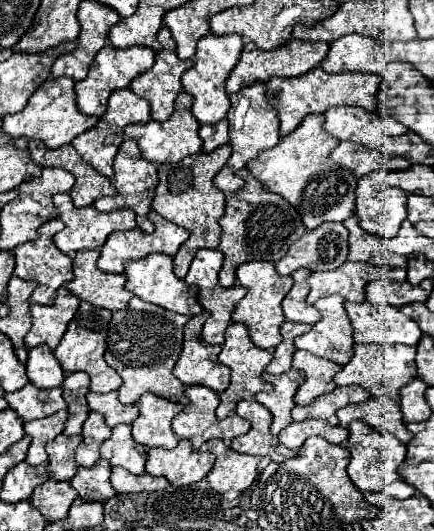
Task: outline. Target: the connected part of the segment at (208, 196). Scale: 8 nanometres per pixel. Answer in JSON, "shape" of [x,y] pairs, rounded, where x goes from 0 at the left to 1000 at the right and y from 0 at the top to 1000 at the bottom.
{"shape":[[[509,273],[486,288],[463,284],[454,292],[435,292],[426,299],[417,299],[412,307],[399,307],[399,311],[380,307],[366,315],[366,348],[357,360],[353,394],[371,409],[435,431],[435,439],[440,439],[435,450],[417,461],[412,476],[399,484],[403,518],[412,525],[426,525],[431,507],[459,469],[500,469],[500,461],[505,461],[505,443],[509,443],[505,409],[518,394],[518,367],[491,348],[491,333],[518,311],[528,292],[532,292],[532,277]]]}

